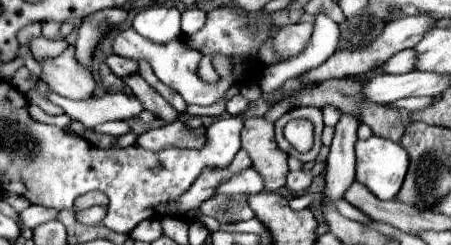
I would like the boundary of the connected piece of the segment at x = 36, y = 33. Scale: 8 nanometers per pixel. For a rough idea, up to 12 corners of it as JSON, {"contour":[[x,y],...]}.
{"contour":[[41,23],[29,25],[18,32],[17,39],[28,47],[32,39],[41,36]]}

